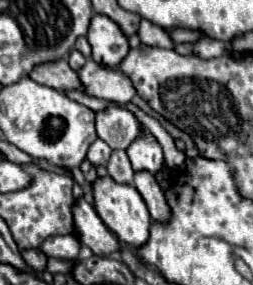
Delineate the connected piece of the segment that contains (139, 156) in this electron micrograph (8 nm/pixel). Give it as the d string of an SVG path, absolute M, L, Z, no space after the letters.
M143 133L141 137L137 137L129 147L127 147L127 155L131 159L131 165L135 171L153 171L157 173L163 167L163 153L161 147L157 143L157 139L153 139L151 133Z

